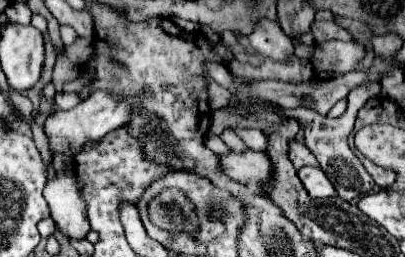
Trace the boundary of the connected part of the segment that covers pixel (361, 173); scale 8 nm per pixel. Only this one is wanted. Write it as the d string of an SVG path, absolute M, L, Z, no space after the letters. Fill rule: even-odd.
M367 82L367 84L359 84L357 88L351 90L349 94L349 106L345 110L343 116L339 118L327 118L327 116L321 116L309 108L295 108L295 110L285 110L287 116L299 120L303 126L305 126L305 142L307 142L307 148L313 152L313 156L319 160L319 166L323 168L323 172L327 174L327 178L331 180L335 192L345 200L345 202L351 202L367 192L373 190L373 178L367 174L367 170L363 168L363 164L357 160L357 156L351 152L349 144L347 144L347 138L355 126L355 116L357 116L357 110L373 96L377 96L381 92L381 86L377 82Z

